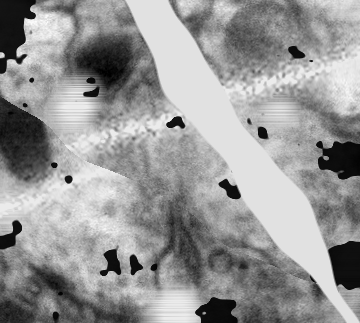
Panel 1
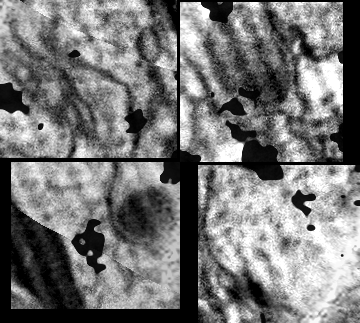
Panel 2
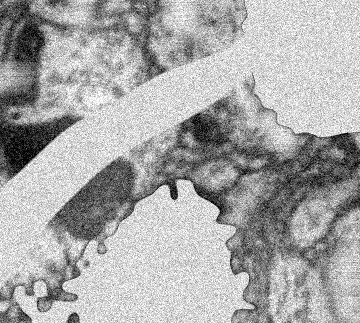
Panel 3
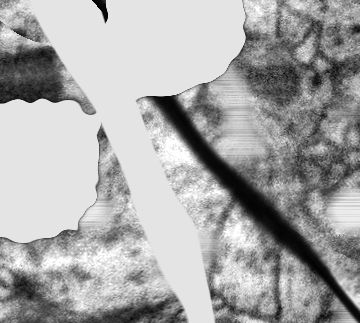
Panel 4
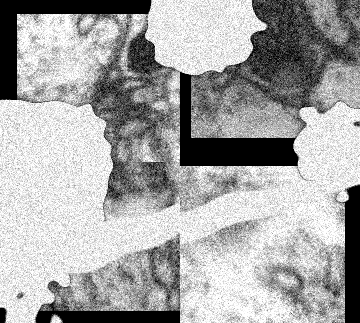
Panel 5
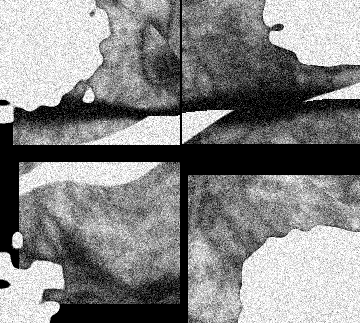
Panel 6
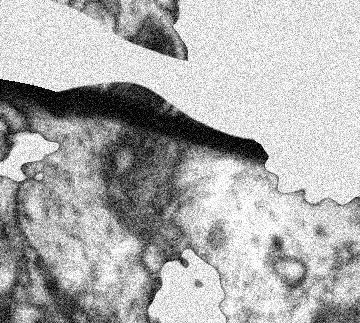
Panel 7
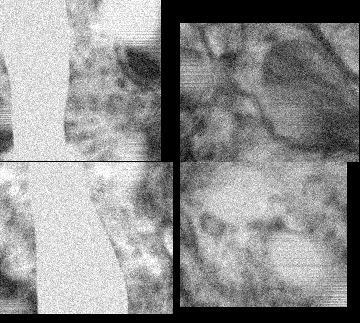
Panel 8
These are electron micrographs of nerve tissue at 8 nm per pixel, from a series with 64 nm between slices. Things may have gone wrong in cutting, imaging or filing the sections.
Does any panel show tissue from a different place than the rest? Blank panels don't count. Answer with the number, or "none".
3

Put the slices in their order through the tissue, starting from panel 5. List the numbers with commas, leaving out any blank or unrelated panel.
5, 7, 8, 1, 2, 6, 4

